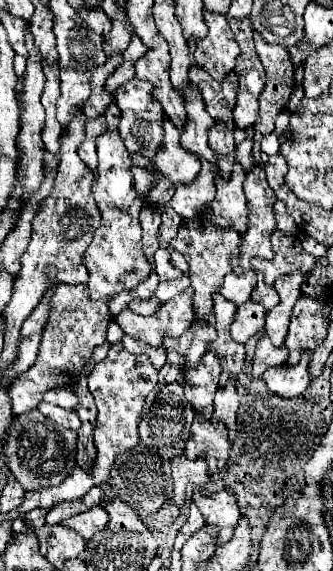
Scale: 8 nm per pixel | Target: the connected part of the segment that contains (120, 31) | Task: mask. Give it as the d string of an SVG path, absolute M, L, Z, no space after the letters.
M112 21L110 39L106 39L106 43L104 43L106 55L110 55L110 53L122 53L128 47L128 43L130 43L132 33L134 33L132 25L124 25L124 23Z

